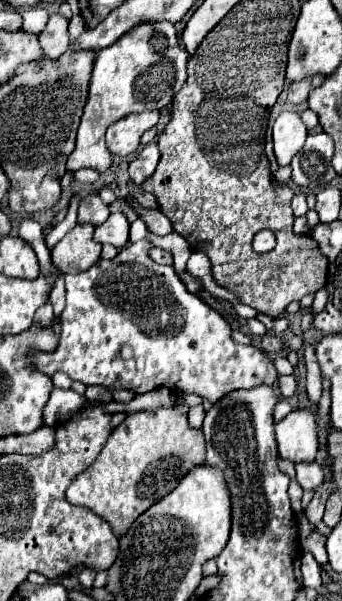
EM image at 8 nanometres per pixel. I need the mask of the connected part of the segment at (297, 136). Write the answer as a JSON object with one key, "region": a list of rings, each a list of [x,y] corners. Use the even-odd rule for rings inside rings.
{"region":[[[285,110],[277,116],[273,124],[273,142],[275,142],[275,156],[279,166],[291,162],[291,158],[303,148],[307,136],[309,132],[297,112]]]}

